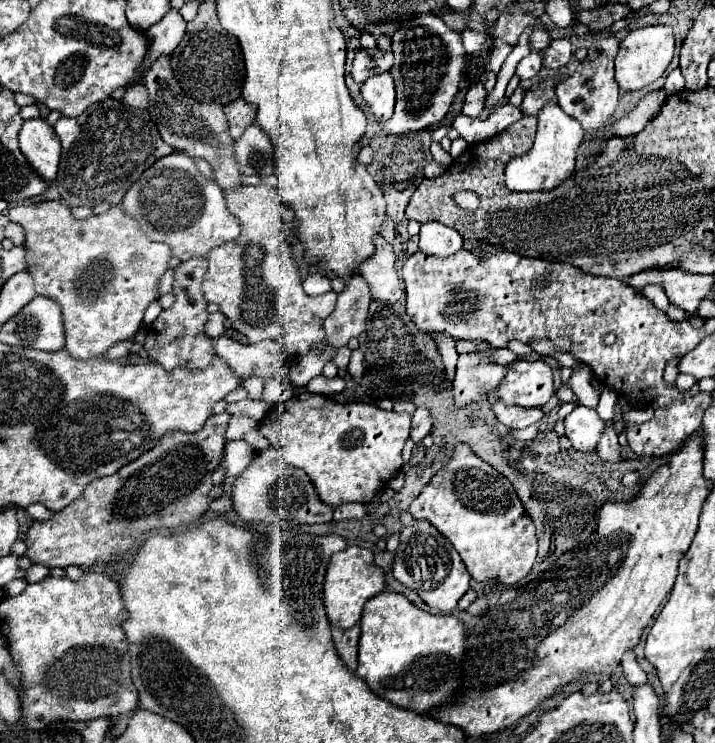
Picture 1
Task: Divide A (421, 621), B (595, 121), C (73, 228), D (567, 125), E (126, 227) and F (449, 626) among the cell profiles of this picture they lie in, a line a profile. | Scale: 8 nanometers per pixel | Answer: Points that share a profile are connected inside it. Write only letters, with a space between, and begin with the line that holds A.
A F
B
C E
D

